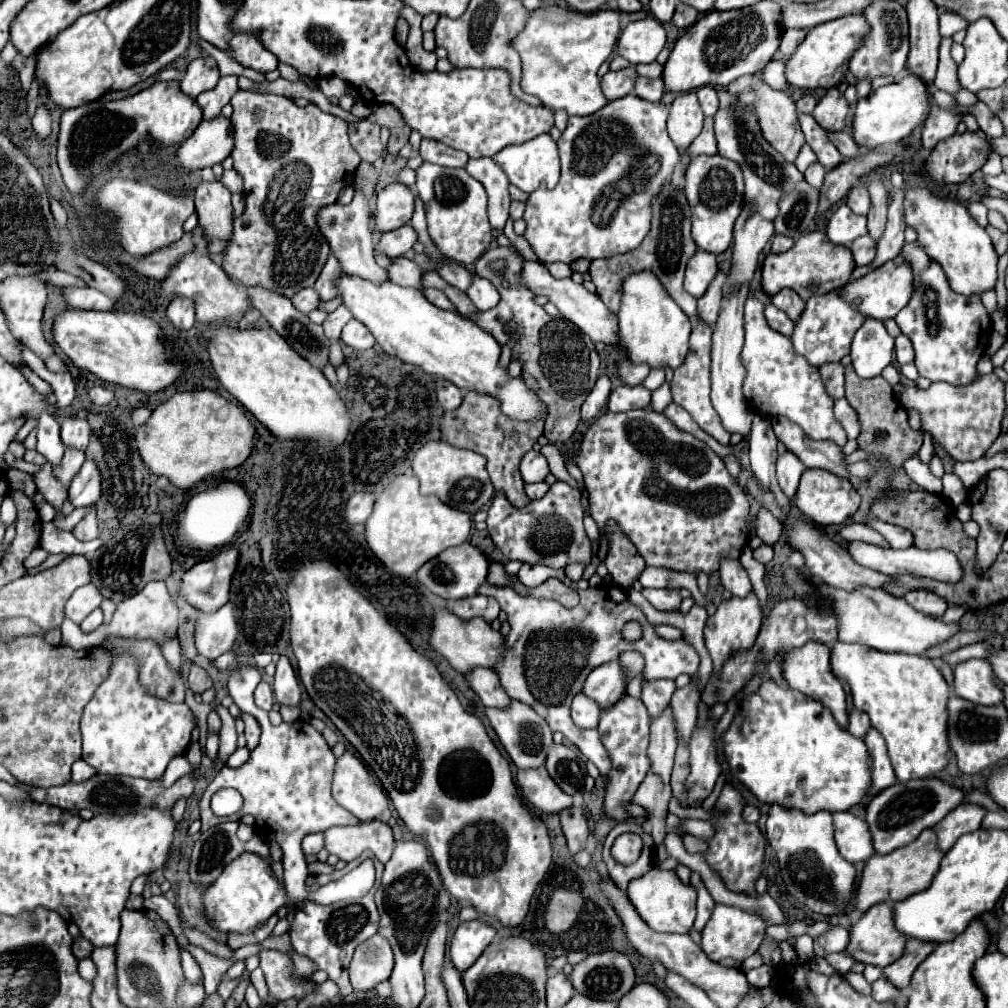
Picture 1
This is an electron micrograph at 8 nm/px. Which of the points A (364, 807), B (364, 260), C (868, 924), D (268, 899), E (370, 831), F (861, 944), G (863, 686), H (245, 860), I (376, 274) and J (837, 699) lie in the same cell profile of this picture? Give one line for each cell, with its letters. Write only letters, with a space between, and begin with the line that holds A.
A
B I
C F
D H
E
G
J

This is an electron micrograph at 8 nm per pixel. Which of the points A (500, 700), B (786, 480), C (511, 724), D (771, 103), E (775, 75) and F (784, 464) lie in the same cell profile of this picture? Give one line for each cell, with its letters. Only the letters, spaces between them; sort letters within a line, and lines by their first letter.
A
B F
C
D
E

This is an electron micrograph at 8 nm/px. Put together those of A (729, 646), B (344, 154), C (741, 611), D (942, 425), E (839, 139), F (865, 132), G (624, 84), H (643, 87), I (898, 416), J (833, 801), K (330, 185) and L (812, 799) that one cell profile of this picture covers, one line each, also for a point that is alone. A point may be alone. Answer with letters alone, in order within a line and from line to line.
A C
B K
D
E
F
G
H
I
J L

